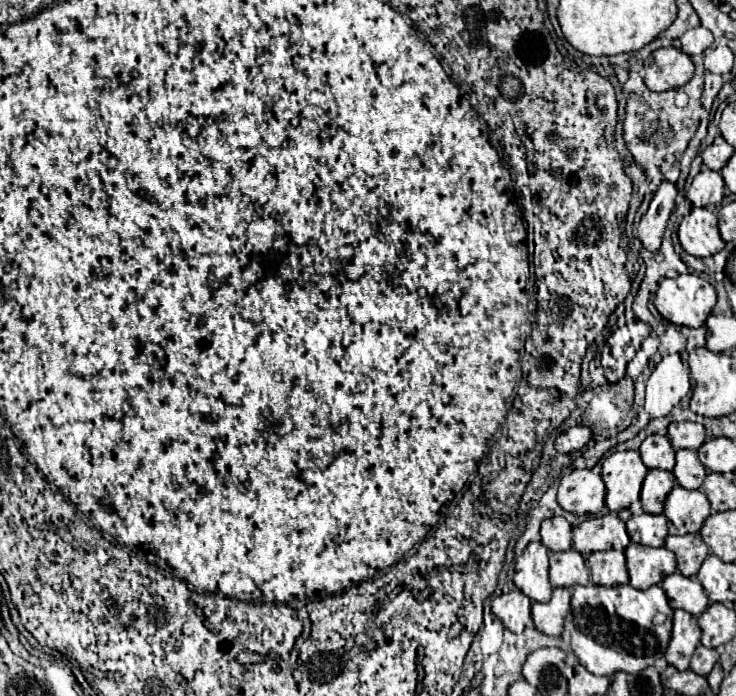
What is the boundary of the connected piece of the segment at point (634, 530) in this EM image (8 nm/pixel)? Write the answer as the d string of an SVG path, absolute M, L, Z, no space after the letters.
M662 514L630 516L626 520L626 528L630 540L644 546L664 546L664 540L668 536L668 524Z

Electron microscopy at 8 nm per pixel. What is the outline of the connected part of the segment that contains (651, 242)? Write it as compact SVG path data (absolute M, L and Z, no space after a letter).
M662 182L648 206L648 212L642 216L638 224L638 238L646 250L656 252L660 248L666 222L674 208L674 200L676 200L676 186L672 182Z

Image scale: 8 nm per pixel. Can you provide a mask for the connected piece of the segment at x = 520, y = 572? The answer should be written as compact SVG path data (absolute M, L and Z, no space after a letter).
M530 542L516 560L514 584L534 602L548 602L552 586L548 580L548 548L542 542Z

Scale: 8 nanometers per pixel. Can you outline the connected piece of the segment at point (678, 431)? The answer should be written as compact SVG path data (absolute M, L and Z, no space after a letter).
M672 422L668 426L668 438L674 448L698 450L706 438L706 430L698 422Z

